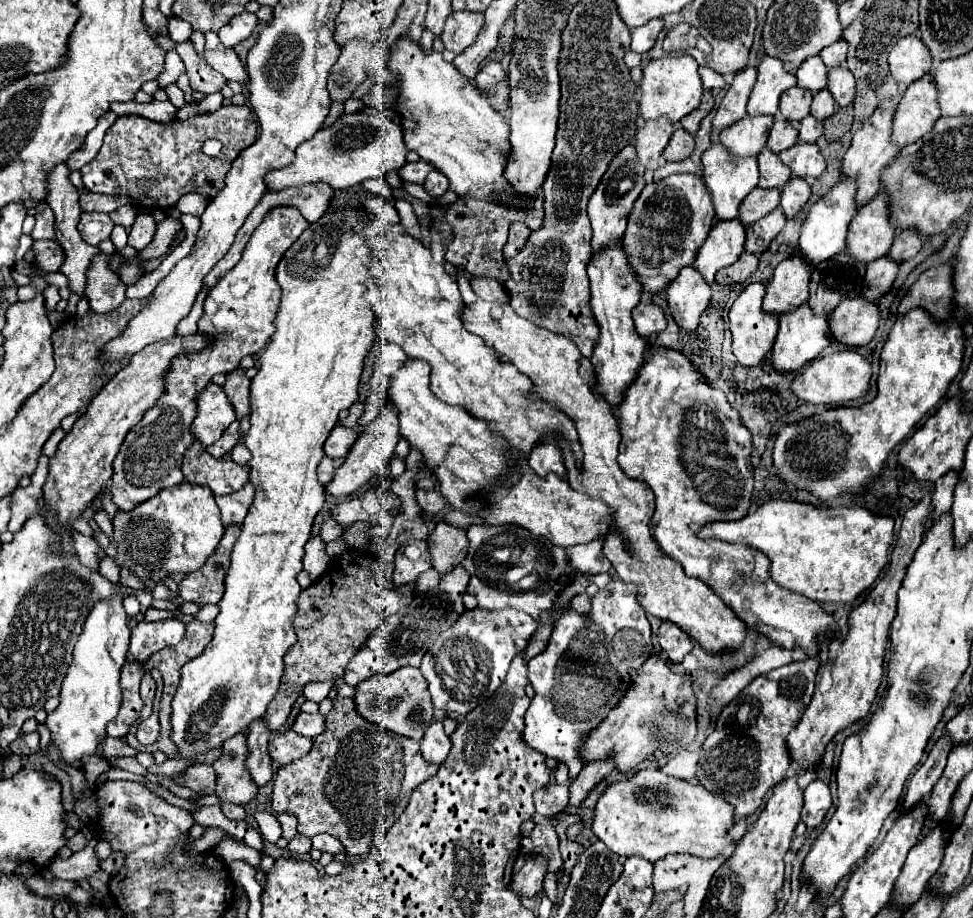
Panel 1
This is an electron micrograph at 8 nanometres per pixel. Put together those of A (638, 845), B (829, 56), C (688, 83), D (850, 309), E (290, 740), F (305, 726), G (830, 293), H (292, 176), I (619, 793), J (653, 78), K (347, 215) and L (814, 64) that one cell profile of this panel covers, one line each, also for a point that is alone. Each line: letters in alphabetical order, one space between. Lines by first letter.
A I
B
C J
D
E
F
G
H
K
L

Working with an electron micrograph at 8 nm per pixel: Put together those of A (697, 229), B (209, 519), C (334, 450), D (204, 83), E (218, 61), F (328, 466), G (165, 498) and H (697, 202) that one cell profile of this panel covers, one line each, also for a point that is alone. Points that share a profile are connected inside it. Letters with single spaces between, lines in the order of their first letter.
A H
B G
C
D
E
F

